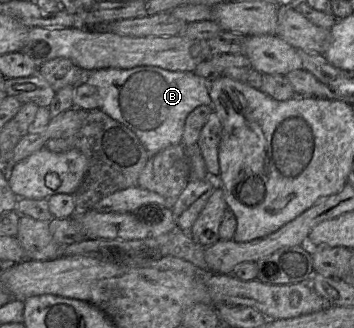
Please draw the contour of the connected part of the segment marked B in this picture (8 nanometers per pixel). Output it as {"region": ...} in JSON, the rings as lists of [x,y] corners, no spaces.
{"region":[[[137,66],[129,69],[102,68],[93,70],[91,72],[85,72],[84,80],[97,88],[99,93],[99,109],[132,130],[147,150],[150,157],[154,156],[169,146],[181,144],[185,120],[189,113],[198,106],[212,105],[211,97],[209,94],[209,83],[194,72],[169,71],[157,66]]]}

